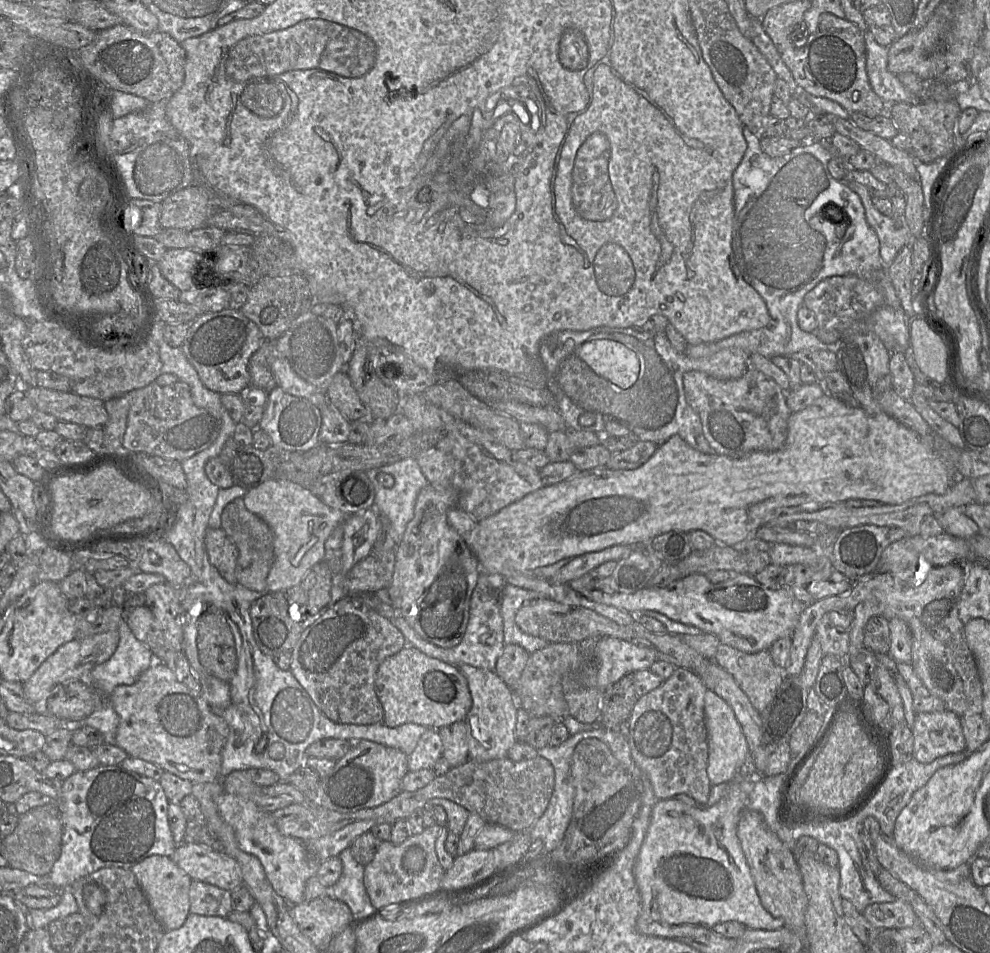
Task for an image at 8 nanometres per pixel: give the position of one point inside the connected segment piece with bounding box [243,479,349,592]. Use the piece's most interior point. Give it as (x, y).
(301, 522)

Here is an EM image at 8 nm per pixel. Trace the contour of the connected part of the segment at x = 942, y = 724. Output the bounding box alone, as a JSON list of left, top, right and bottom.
[912,710,965,763]

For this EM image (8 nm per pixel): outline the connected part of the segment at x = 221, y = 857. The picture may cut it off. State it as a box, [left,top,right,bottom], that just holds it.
[171,843,244,892]

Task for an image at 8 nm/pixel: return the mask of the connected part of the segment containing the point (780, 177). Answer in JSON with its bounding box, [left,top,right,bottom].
[676,127,884,380]

